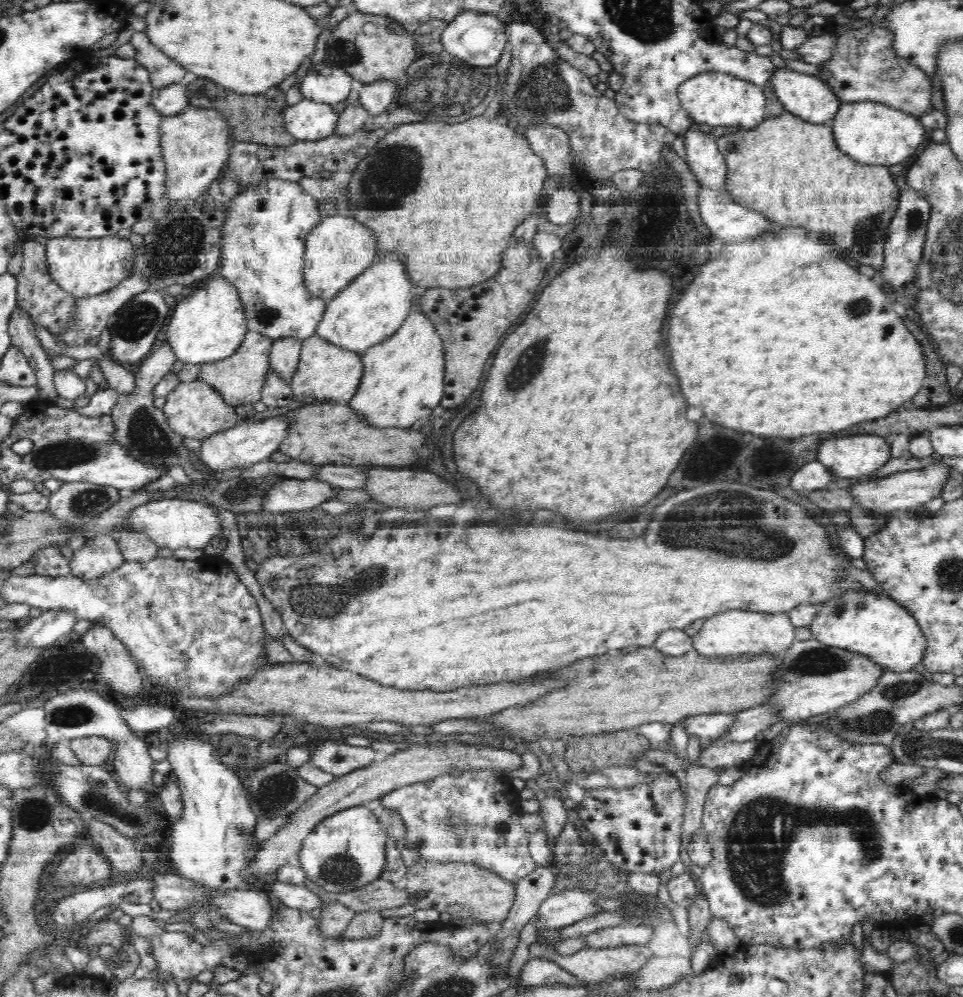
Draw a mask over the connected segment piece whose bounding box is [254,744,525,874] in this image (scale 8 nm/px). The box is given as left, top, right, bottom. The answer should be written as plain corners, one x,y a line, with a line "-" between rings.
416,744
410,750
404,750
385,760
376,761
368,768
352,771
345,777
335,779
325,787
319,788
319,791
306,804
293,812
291,821
265,842
263,850
259,852
259,859
255,860
255,872
268,874
282,865
286,865
289,857
300,850
300,844
309,830
314,828
320,820
324,820
324,817
330,816
340,809
366,804
404,784
428,780
440,772
466,769
467,767
478,770
495,769
499,770
501,774
525,769
521,756
513,751
483,746
465,746
464,744
438,744
433,747

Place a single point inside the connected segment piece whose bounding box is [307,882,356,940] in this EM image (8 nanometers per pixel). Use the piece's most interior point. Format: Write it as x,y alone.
334,919

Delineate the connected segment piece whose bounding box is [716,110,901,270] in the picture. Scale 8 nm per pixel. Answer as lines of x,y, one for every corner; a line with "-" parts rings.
784,110
778,116
767,117
758,122
756,127
750,129
732,129
731,133
726,136
716,138
717,146
720,152
724,154
724,159
728,162
728,176
725,188
731,198
752,210
760,210
766,216
772,216
772,220
780,220
780,224
784,226
808,226
816,232
832,232
832,242
836,242
837,248
848,250
848,256
860,264
866,266
874,266
874,268
884,268
885,262
885,242
891,220
894,218
896,211
899,210
900,204
900,187
894,180
894,175
890,173
888,165
864,164
864,162
852,159
844,150
840,149
839,142
836,141
836,132
832,129
830,123
814,124
812,121
804,120
802,116
798,116
794,112

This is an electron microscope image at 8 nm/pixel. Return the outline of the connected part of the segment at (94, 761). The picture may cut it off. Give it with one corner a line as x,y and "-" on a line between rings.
82,737
69,739
72,754
82,765
98,766
110,760
114,754
114,747
108,739
100,737

